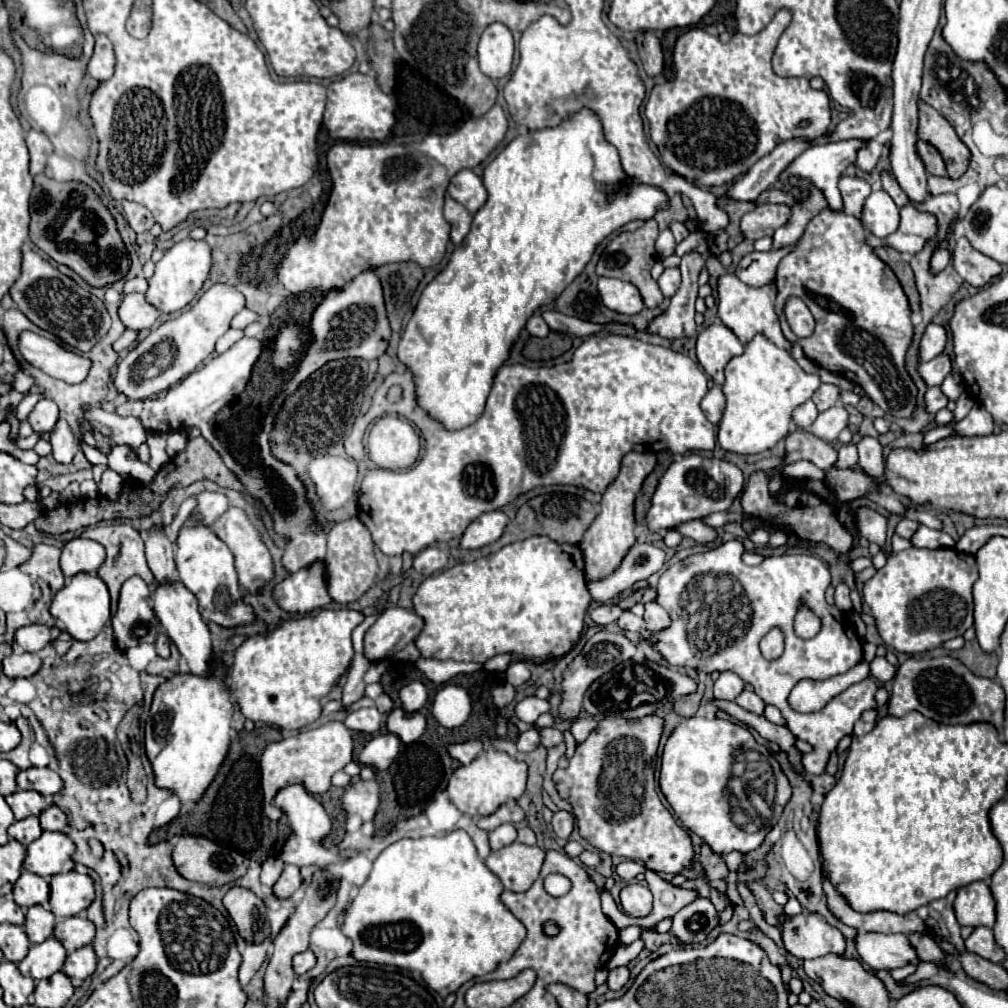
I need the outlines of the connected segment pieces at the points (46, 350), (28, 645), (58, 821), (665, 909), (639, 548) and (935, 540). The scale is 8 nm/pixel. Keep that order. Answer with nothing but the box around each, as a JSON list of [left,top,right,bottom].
[[20,331,90,383],[16,625,52,653],[40,805,66,831],[636,869,696,929],[588,543,664,603],[910,525,954,549]]

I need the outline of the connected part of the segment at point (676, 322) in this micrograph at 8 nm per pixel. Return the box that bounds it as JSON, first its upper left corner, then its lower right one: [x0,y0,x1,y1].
[646,253,704,339]

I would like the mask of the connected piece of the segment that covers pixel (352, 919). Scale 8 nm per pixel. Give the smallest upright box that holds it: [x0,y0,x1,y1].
[340,831,526,997]

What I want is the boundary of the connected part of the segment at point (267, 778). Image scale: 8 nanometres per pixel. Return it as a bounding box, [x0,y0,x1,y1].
[260,721,352,821]

